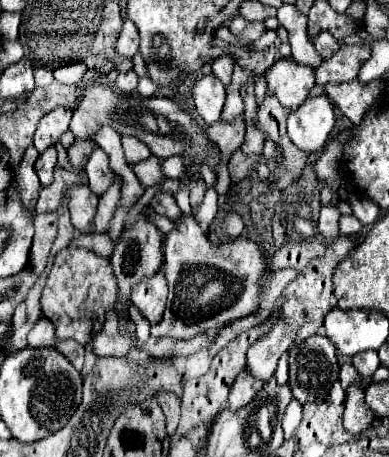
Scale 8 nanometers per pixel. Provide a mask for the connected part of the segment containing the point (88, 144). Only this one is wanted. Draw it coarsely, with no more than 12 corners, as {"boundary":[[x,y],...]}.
{"boundary":[[91,139],[75,141],[69,149],[69,161],[83,169],[95,143]]}

